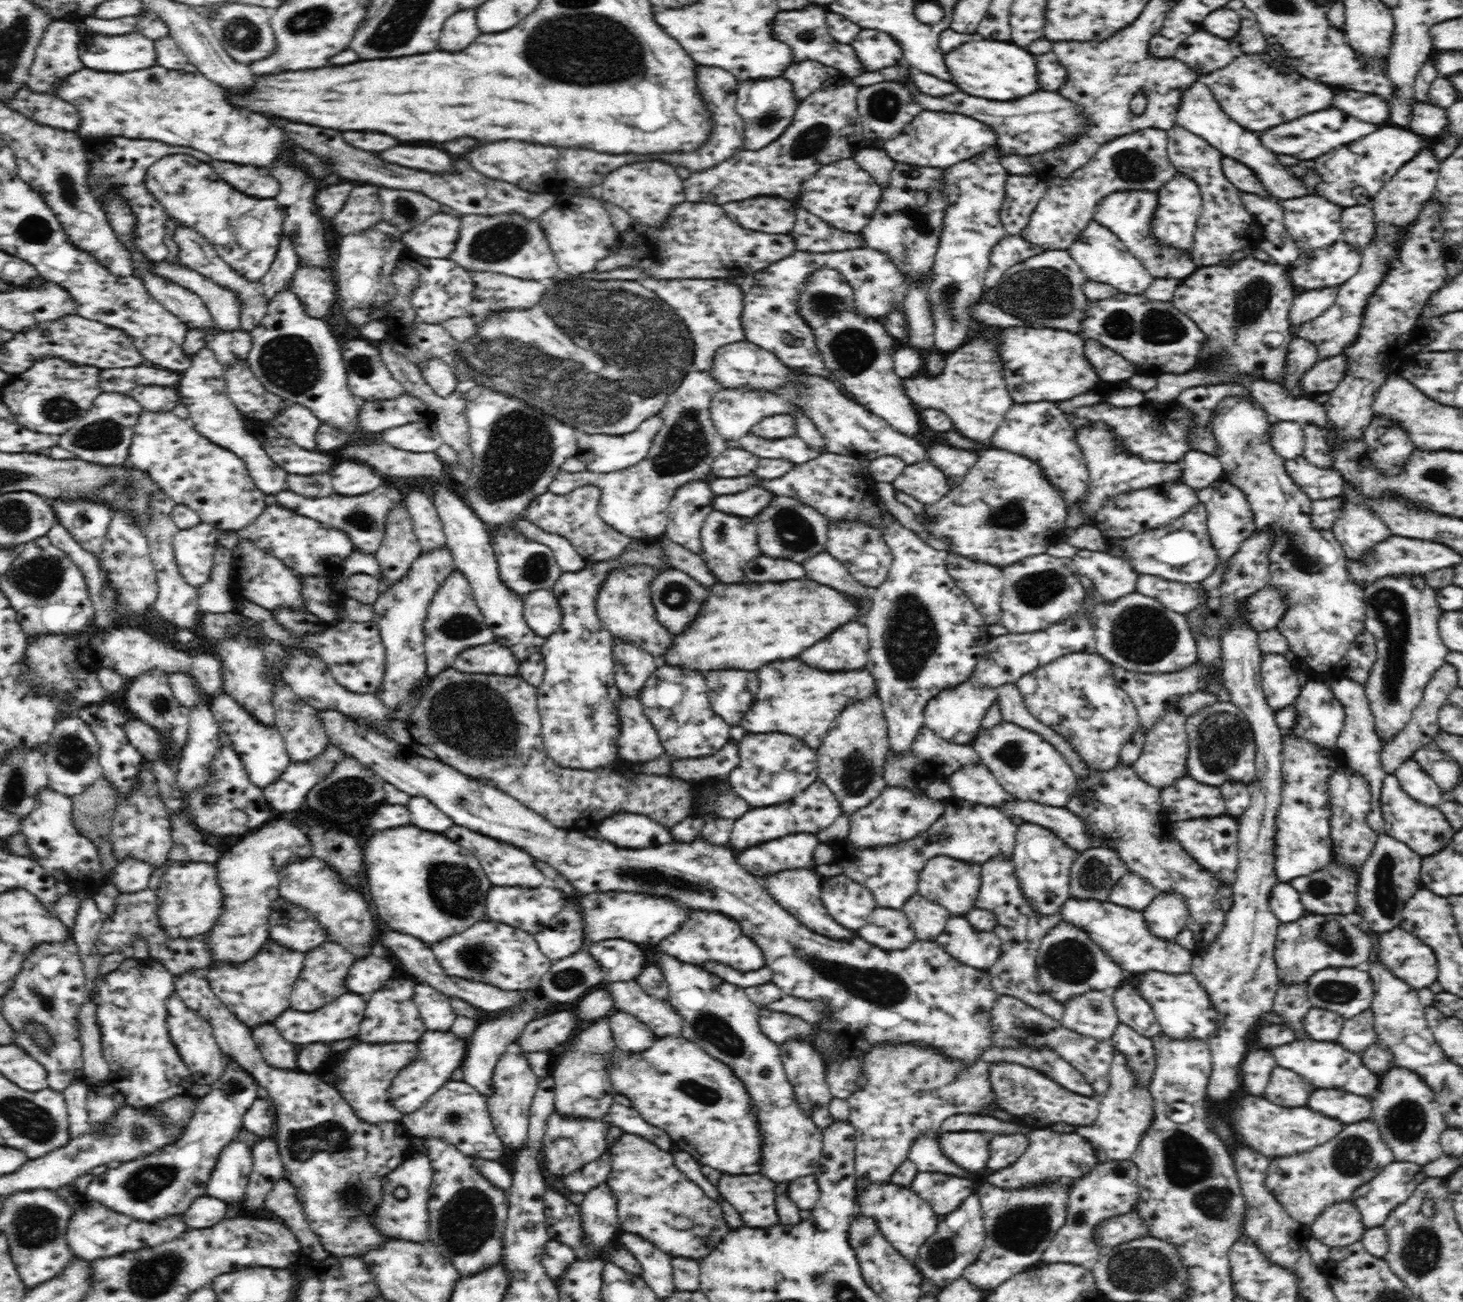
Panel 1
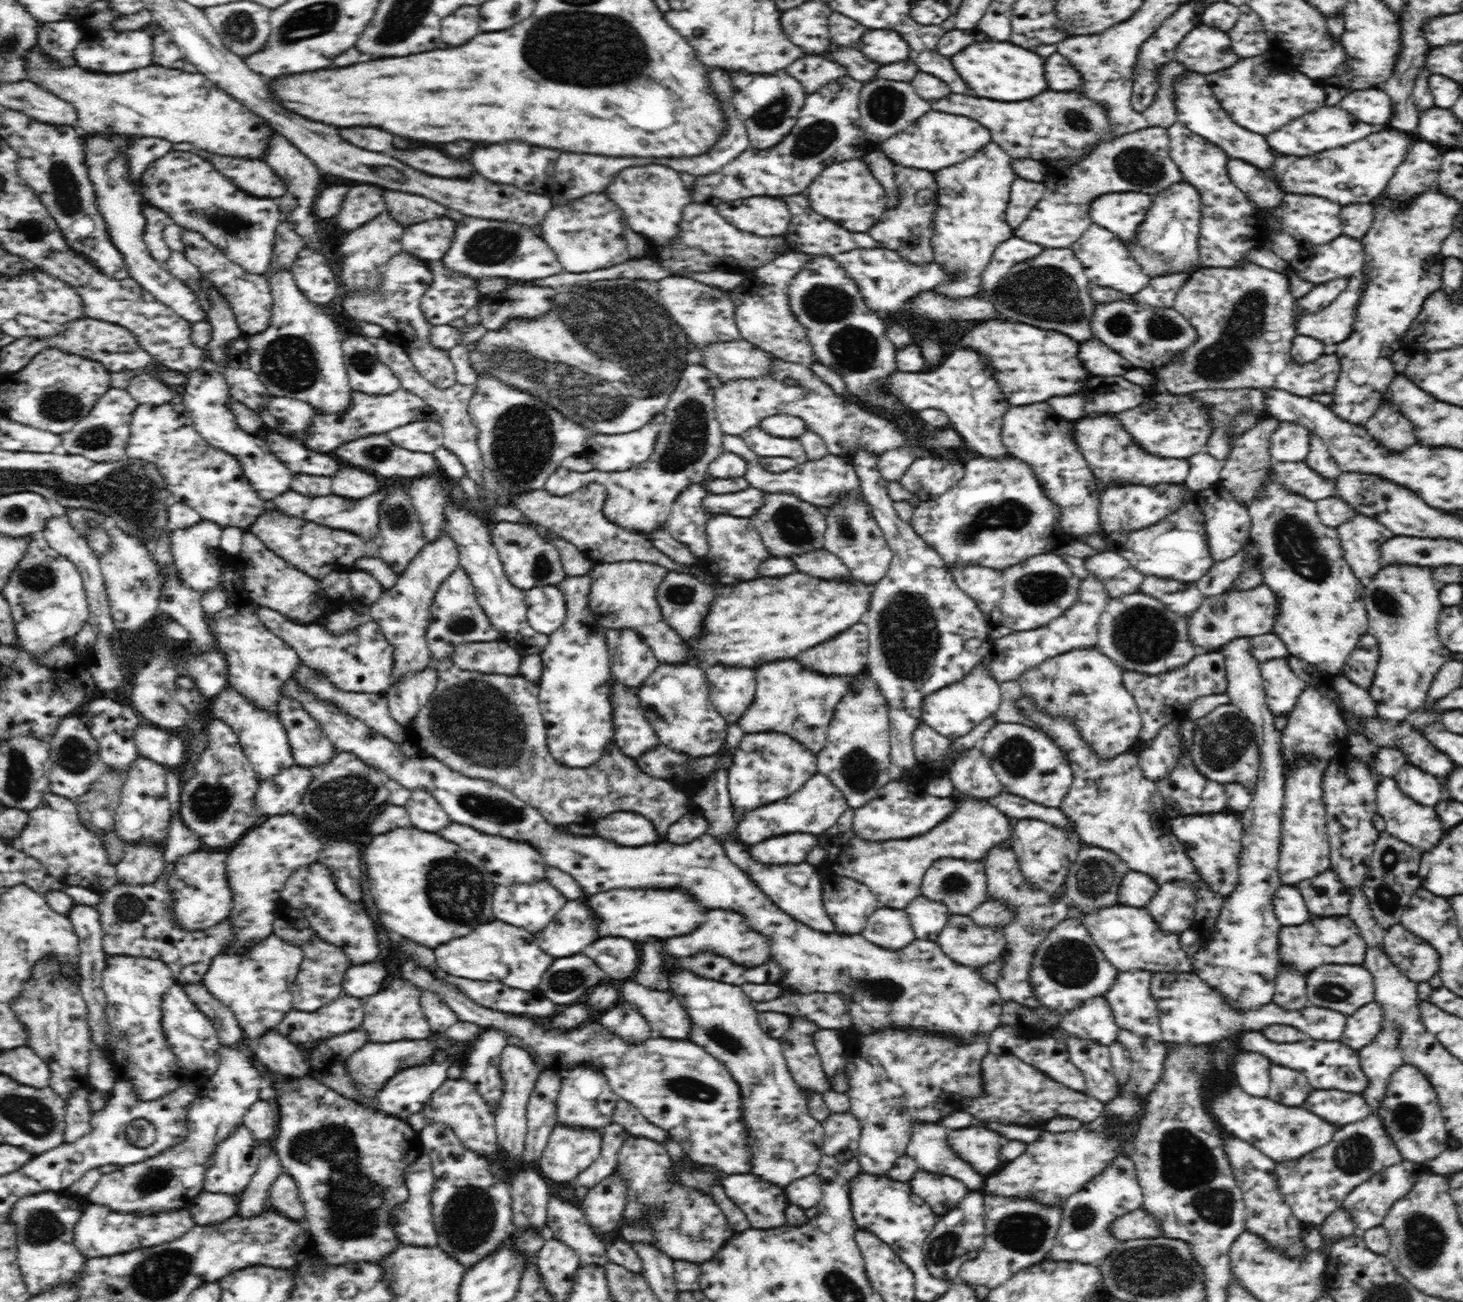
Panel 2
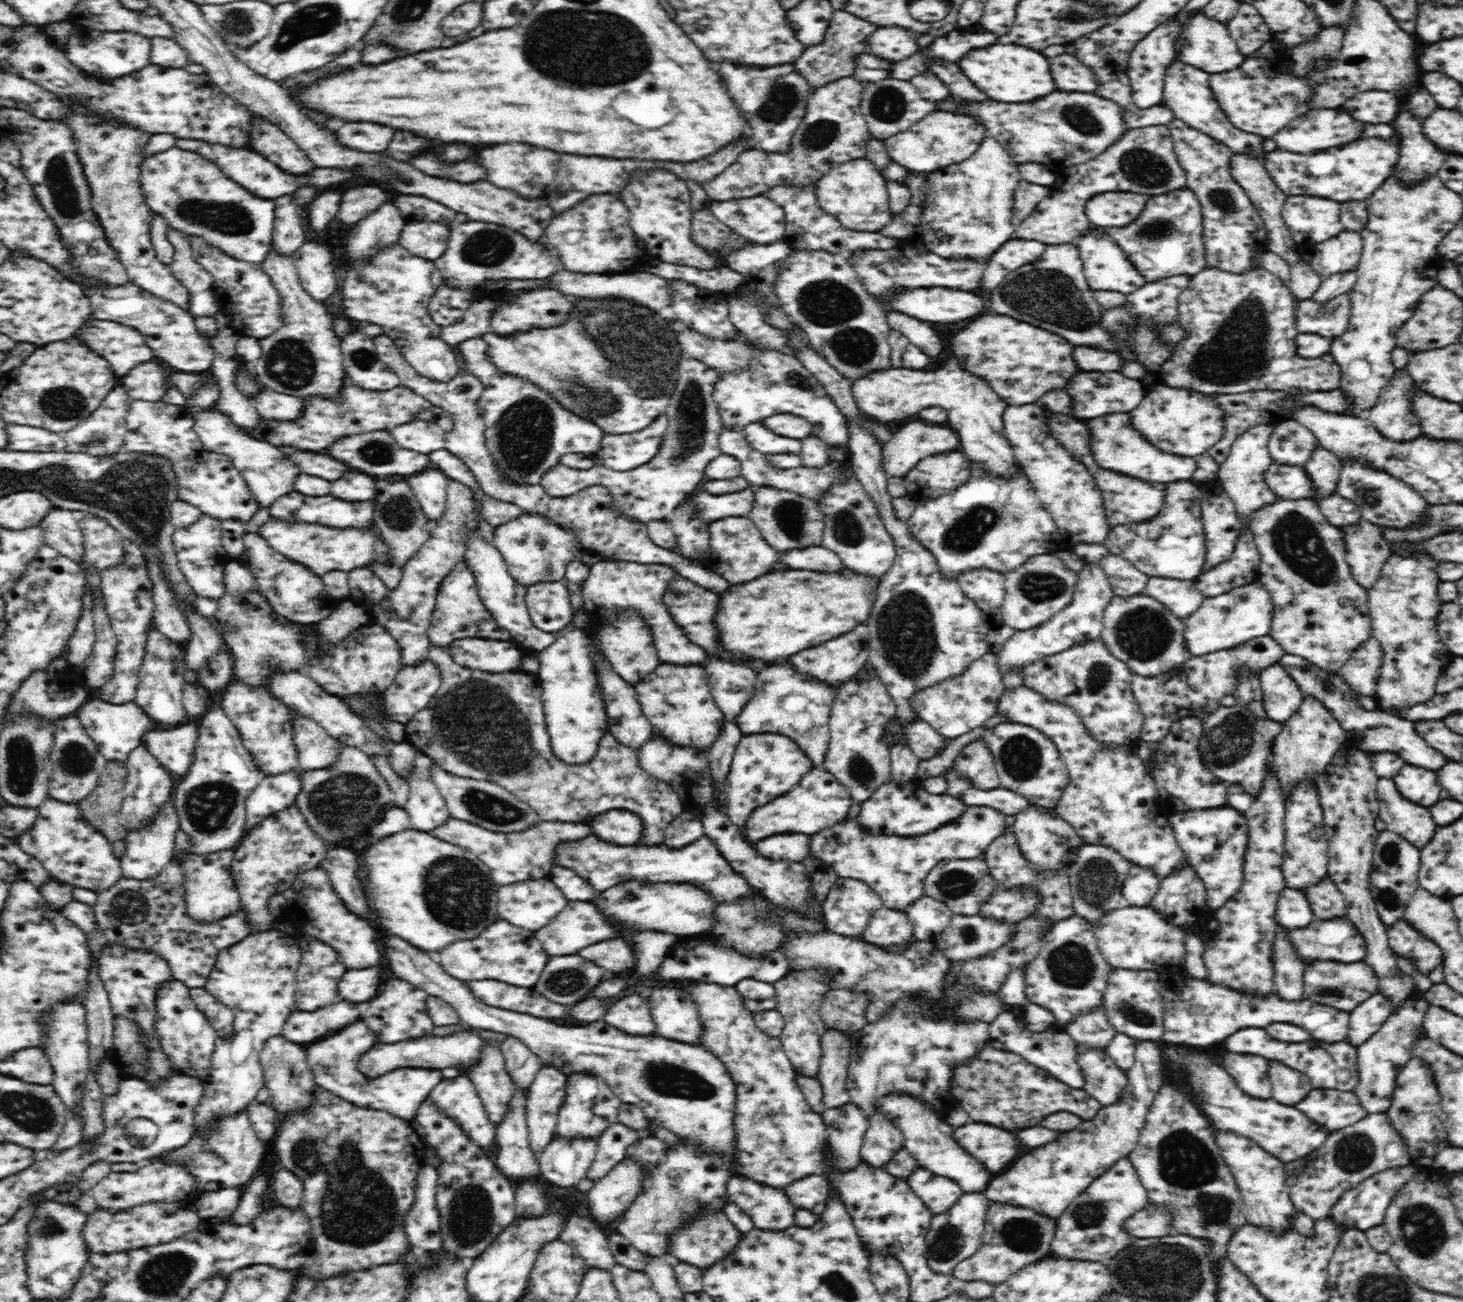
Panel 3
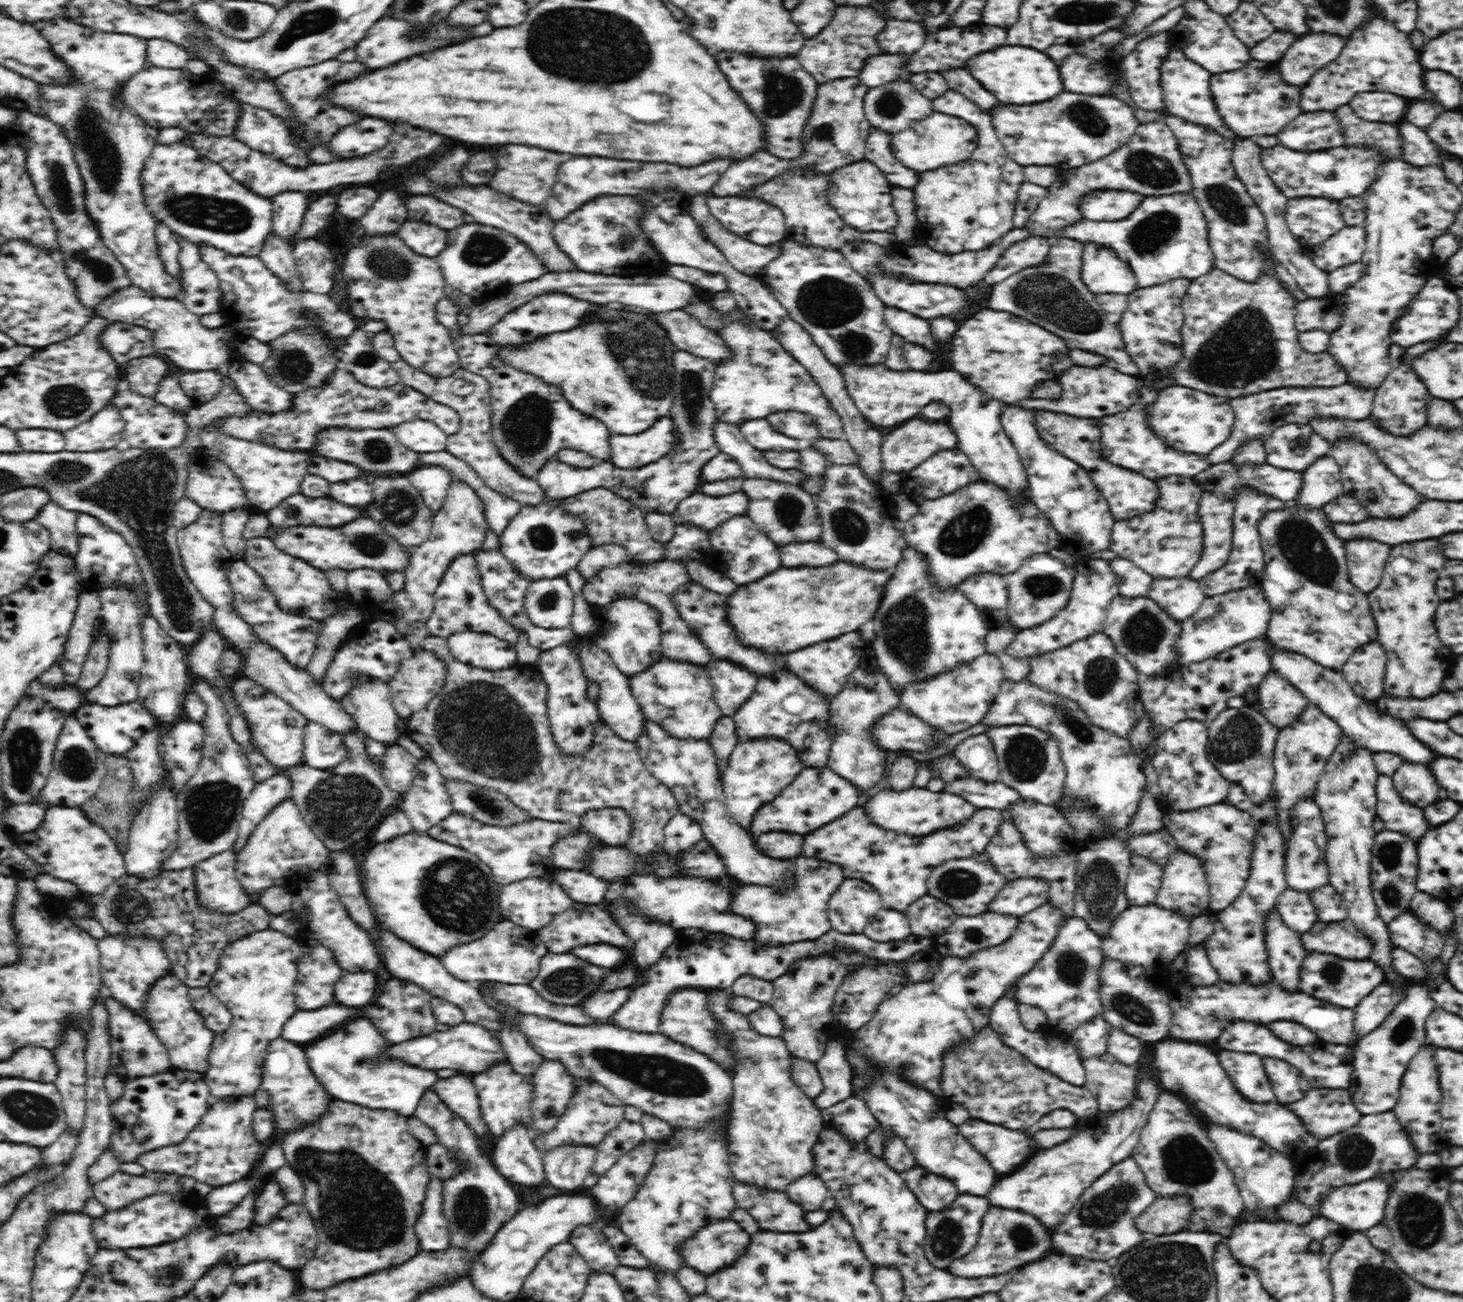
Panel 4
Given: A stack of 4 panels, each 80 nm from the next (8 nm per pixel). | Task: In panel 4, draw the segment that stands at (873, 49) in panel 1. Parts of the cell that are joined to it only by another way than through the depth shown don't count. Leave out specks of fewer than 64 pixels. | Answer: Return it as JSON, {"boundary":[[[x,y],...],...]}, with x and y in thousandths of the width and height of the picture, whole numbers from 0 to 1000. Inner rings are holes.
{"boundary":[[[607,15],[606,20],[599,26],[603,41],[625,41],[630,37],[634,25],[628,17]]]}

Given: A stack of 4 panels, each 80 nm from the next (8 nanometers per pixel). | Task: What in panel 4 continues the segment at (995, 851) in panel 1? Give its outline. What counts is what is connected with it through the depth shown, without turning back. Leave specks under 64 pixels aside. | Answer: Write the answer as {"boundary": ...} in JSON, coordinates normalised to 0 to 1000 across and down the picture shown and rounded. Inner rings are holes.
{"boundary":[[[586,619],[573,630],[552,640],[548,653],[550,657],[575,665],[578,674],[586,674],[596,680],[603,689],[605,698],[618,701],[625,691],[634,687],[634,674],[640,665],[647,661],[672,657],[685,630],[684,623],[674,621],[667,622],[664,628],[652,636],[633,642],[621,642],[599,634],[592,626],[592,621]]]}

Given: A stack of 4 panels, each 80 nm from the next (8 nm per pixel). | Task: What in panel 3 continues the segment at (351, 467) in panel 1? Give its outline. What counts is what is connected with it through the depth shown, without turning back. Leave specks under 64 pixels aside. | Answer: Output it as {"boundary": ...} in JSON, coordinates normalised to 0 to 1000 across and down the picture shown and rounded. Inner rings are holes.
{"boundary":[[[237,363],[237,366],[227,370],[227,381],[238,384],[238,386],[249,386],[254,384],[257,377],[256,366],[246,364],[246,363]]]}

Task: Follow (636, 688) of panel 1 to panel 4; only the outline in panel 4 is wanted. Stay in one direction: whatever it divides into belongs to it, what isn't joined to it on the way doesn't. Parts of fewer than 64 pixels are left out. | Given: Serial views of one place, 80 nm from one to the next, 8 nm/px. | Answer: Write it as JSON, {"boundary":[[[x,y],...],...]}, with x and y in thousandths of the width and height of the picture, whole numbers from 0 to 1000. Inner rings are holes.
{"boundary":[[[434,458],[421,459],[420,462],[407,468],[408,483],[405,492],[414,499],[422,515],[429,519],[443,515],[452,505],[451,498],[452,481],[450,470],[446,465],[437,462]]]}

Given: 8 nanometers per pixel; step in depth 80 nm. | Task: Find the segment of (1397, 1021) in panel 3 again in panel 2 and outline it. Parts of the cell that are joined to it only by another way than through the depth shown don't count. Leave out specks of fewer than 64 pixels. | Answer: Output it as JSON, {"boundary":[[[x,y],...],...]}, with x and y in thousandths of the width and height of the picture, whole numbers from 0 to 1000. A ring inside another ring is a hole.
{"boundary":[[[955,790],[943,791],[941,796],[939,796],[939,799],[929,807],[930,820],[931,820],[931,823],[935,827],[935,834],[934,834],[934,837],[930,841],[934,844],[935,849],[938,849],[938,854],[941,854],[941,851],[944,849],[945,843],[946,842],[951,825],[954,822],[956,822],[956,819],[960,818],[960,810],[957,807],[956,800],[956,791]]]}

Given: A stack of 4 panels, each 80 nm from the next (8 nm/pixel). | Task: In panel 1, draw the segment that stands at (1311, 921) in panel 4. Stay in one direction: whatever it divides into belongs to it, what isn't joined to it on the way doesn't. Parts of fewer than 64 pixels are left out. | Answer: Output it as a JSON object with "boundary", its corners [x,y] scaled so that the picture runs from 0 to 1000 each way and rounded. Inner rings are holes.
{"boundary":[[[880,677],[870,680],[867,690],[868,700],[876,709],[887,707],[894,700],[891,698],[887,684]]]}

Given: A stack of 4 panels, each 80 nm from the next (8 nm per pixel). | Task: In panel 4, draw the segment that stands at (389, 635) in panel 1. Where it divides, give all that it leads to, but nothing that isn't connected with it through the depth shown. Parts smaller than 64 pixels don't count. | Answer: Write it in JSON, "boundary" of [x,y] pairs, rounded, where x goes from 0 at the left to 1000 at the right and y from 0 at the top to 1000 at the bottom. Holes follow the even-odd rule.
{"boundary":[[[309,369],[302,390],[299,390],[296,396],[294,413],[280,424],[279,436],[275,439],[275,452],[270,455],[267,460],[256,466],[261,476],[269,479],[273,487],[279,489],[282,502],[290,498],[288,492],[293,488],[291,481],[297,464],[296,456],[302,442],[308,435],[308,432],[312,427],[328,422],[334,406],[335,406],[331,395],[331,388],[325,377],[318,370]]]}

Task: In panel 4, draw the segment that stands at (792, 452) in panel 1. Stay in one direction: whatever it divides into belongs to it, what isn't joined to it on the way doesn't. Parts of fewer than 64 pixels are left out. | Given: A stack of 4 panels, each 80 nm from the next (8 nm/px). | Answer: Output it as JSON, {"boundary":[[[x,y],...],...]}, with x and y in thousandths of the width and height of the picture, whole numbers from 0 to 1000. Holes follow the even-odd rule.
{"boundary":[[[513,323],[513,324],[509,324],[505,327],[505,330],[510,335],[510,338],[515,343],[515,344],[518,344],[518,346],[544,346],[546,346],[548,343],[547,343],[546,338],[541,338],[541,336],[539,336],[533,333],[533,332],[529,332],[529,329],[524,324],[524,323]]]}

